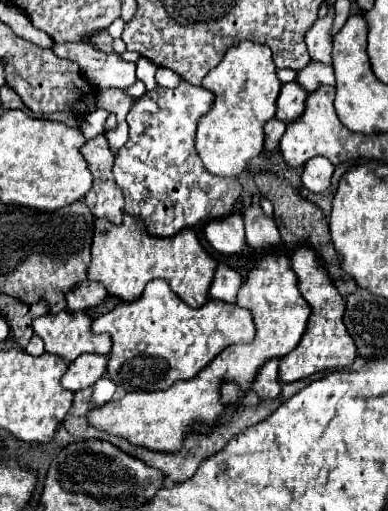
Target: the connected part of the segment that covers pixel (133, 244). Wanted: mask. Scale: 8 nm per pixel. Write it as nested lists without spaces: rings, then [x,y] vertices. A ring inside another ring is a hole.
[[[125,214],[117,226],[107,218],[95,220],[95,236],[91,246],[91,266],[87,278],[101,282],[111,296],[121,300],[135,300],[141,296],[145,284],[153,278],[163,278],[171,284],[171,290],[191,308],[199,308],[209,300],[209,286],[218,262],[200,244],[192,228],[185,228],[169,240],[153,240],[141,220]]]

